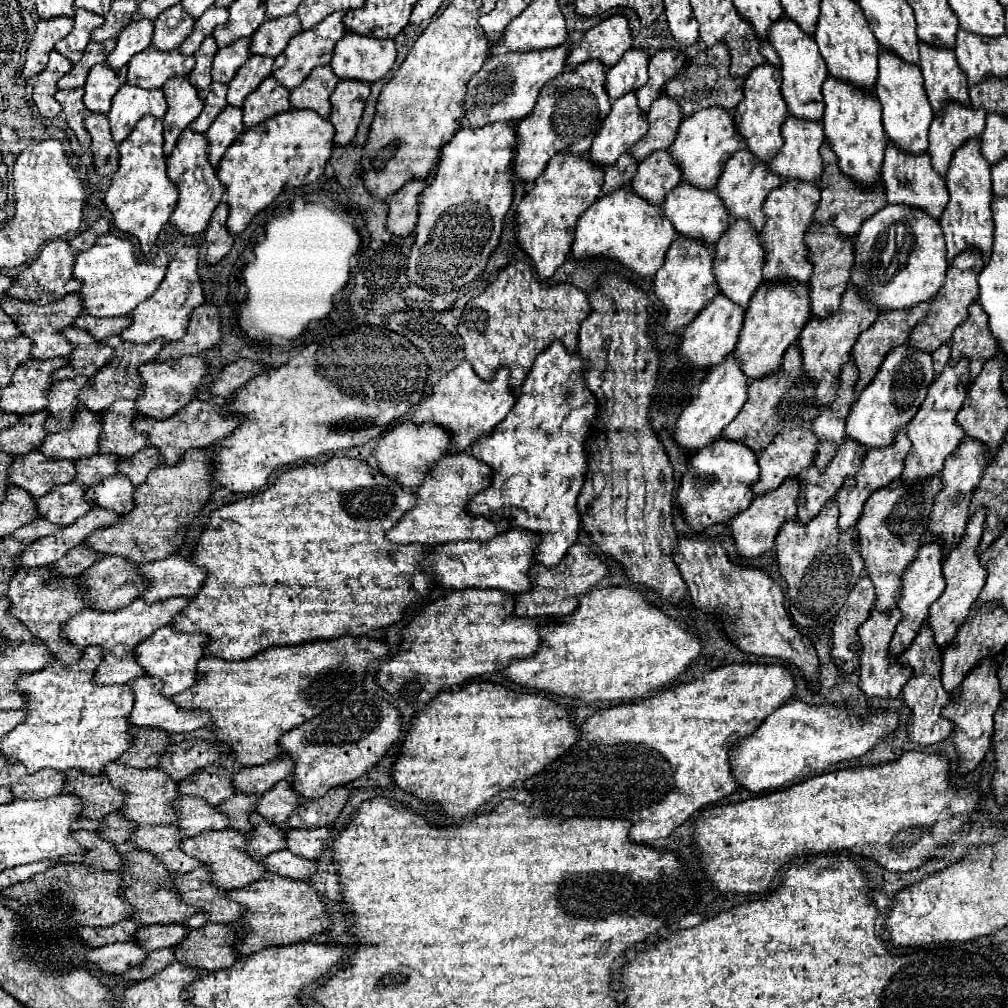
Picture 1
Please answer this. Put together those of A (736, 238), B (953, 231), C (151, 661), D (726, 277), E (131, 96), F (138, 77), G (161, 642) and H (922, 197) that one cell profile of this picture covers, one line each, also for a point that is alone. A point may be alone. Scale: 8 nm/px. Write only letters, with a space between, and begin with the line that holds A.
A D
B
C G
E
F
H

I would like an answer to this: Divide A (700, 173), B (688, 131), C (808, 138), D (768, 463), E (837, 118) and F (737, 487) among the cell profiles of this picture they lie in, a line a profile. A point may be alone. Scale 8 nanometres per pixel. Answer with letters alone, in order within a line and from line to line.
A B
C
D
E
F

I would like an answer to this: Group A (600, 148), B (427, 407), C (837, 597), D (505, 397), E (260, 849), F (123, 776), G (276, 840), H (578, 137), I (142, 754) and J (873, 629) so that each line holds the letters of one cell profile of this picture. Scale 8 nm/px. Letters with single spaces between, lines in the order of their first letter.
A
B D
C
E G
F
H
I
J

